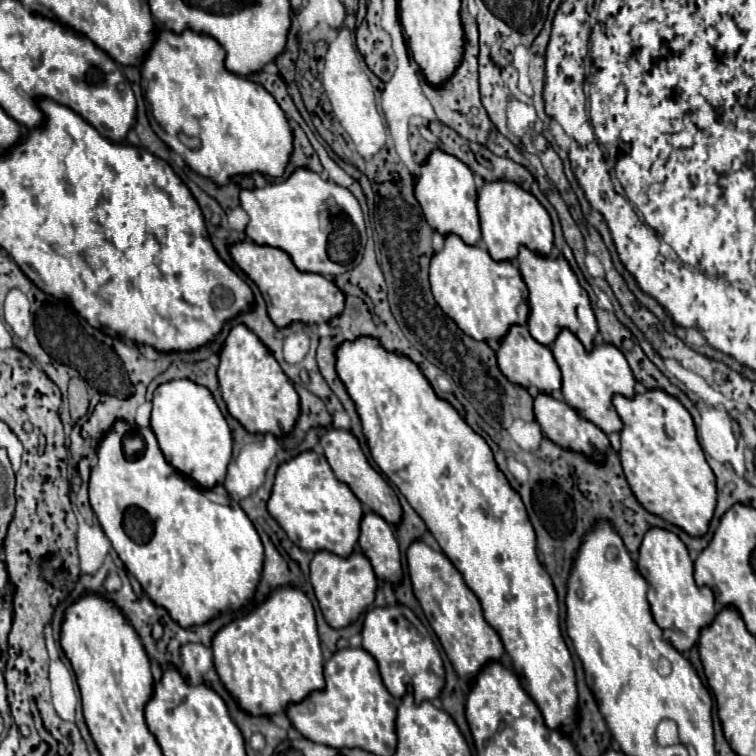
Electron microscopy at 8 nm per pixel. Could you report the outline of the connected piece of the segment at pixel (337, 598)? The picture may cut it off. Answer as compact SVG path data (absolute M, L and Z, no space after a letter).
M324 550L314 554L310 562L310 582L314 586L320 610L334 630L352 624L374 602L378 588L372 564L368 562L366 556L362 556L362 552L354 552L350 558L340 558Z

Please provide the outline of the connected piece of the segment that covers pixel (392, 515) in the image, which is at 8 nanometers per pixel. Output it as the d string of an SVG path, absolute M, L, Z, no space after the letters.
M330 428L330 430L326 430L322 434L320 446L322 446L322 452L324 452L328 464L332 466L336 478L340 482L344 482L356 494L356 498L364 506L370 508L370 512L382 516L388 524L398 524L402 520L402 506L400 506L400 502L396 498L396 492L386 484L386 480L380 476L380 472L376 472L370 466L368 458L364 456L364 452L362 452L362 448L360 448L360 444L358 444L358 440L354 438L352 432Z

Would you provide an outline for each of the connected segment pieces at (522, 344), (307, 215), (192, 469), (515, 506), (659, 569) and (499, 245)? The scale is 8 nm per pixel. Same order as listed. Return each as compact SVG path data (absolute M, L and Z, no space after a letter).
M512 326L506 334L506 338L500 344L498 350L498 366L502 374L516 382L518 386L524 386L526 390L538 390L544 394L552 394L560 390L560 368L556 366L556 360L552 358L552 350L548 346L538 344L526 330L526 326Z
M298 168L286 182L242 190L240 204L250 216L246 236L254 244L284 250L300 272L336 278L356 268L362 260L366 224L358 200L350 190L324 180L312 170Z
M172 380L156 388L152 404L150 424L166 462L200 488L222 484L226 466L232 458L232 434L210 390L192 380Z
M376 338L344 342L336 352L336 370L356 404L374 462L426 522L442 552L480 600L486 622L502 638L514 674L540 708L546 726L570 734L576 728L578 718L578 692L574 664L560 632L558 596L548 572L538 562L536 534L526 508L518 492L510 488L506 476L498 470L492 450L446 400L440 400L434 394L432 386L412 360L388 352Z
M652 528L648 530L648 534L642 540L642 546L639 548L638 554L638 572L644 576L644 580L648 582L648 602L650 602L650 612L654 616L654 622L662 628L664 640L670 642L678 652L688 652L700 636L700 630L706 628L712 618L716 616L716 602L714 602L714 594L710 588L698 588L694 582L694 568L692 568L692 560L688 556L688 550L684 546L684 542L668 530L662 528Z
M504 180L486 182L484 188L478 192L478 212L480 212L482 242L488 254L496 258L496 262L516 260L520 246L526 246L536 256L550 256L554 246L552 222L544 206L530 192L524 192L520 186Z

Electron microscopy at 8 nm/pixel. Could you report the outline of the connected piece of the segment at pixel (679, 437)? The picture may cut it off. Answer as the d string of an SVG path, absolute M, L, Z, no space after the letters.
M648 390L634 398L616 394L612 404L624 422L620 460L636 500L650 514L682 528L692 538L704 536L716 508L716 478L698 444L688 410L662 390Z

